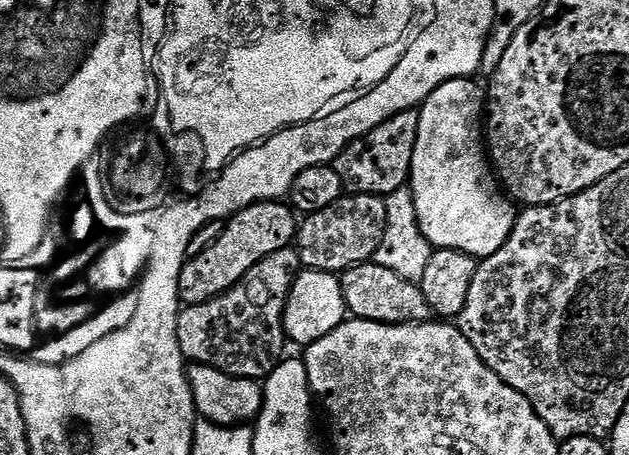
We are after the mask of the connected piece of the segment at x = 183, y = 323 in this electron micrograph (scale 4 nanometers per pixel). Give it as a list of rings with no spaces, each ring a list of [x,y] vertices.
[[[296,248],[275,251],[275,255],[267,255],[267,259],[255,263],[255,267],[251,267],[251,271],[247,271],[247,275],[243,275],[243,279],[239,279],[239,283],[235,283],[235,287],[223,295],[207,303],[184,306],[177,315],[177,334],[186,362],[210,365],[232,377],[268,378],[273,368],[280,365],[286,356],[285,304],[295,279],[302,271],[303,266]]]

